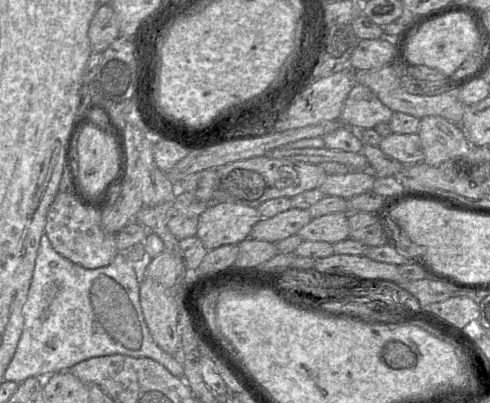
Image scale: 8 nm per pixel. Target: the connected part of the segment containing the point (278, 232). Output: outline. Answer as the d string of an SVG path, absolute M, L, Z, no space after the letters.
M290 208L271 218L262 218L250 233L255 240L277 243L297 232L312 220L308 209Z

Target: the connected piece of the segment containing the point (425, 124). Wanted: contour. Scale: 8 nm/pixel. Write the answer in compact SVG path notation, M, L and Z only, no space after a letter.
M441 116L420 119L418 135L424 149L423 162L432 166L466 155L472 146L460 125Z

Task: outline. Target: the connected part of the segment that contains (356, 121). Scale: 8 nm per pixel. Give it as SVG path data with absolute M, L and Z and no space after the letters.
M356 84L344 103L340 120L349 128L370 129L379 123L389 122L393 113L370 88Z

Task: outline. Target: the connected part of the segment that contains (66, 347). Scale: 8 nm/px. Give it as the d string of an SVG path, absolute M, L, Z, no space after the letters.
M43 233L22 313L23 330L15 353L4 372L4 381L22 383L30 377L46 378L90 358L114 354L153 359L175 377L184 379L181 358L163 351L149 332L140 306L140 267L127 261L124 253L118 252L108 266L86 269L57 253L47 234Z

